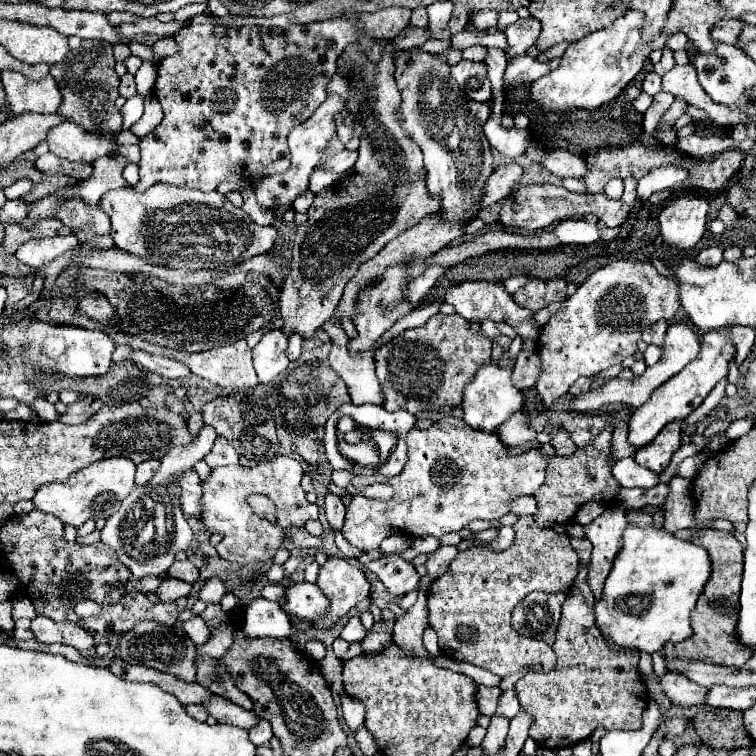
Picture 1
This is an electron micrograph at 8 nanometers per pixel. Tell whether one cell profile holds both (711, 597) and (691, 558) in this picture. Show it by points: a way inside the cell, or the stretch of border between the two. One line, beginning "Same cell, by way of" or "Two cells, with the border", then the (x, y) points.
Two cells, with the border (692, 632), (690, 614), (694, 612), (699, 595), (703, 592), (707, 579), (711, 576), (711, 560), (707, 550), (691, 540)

